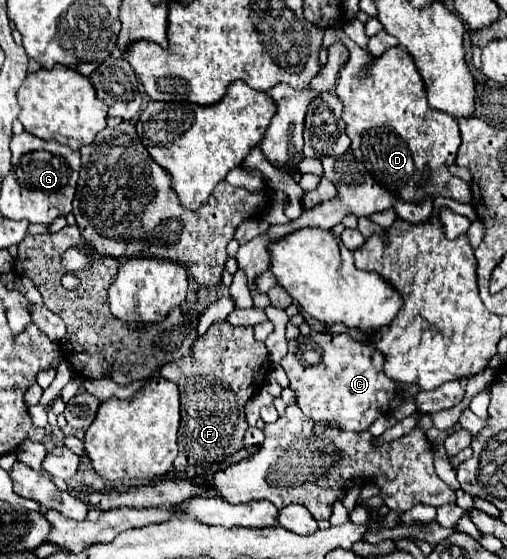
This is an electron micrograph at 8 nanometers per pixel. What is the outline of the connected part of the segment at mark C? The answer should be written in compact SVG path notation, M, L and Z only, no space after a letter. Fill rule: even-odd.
M309 334L309 336L297 336L289 340L289 352L285 358L281 358L281 366L285 368L291 384L289 388L297 394L299 408L311 416L315 422L325 422L329 426L339 426L341 430L351 432L363 432L367 430L377 418L389 414L389 402L397 394L397 384L385 376L383 372L383 354L369 344L353 340L349 334ZM321 348L321 358L317 364L307 364L301 358L301 350L313 350Z

